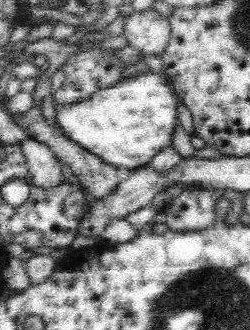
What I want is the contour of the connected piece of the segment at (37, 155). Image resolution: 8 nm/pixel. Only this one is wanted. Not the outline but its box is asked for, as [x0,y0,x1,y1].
[20,137,63,189]

